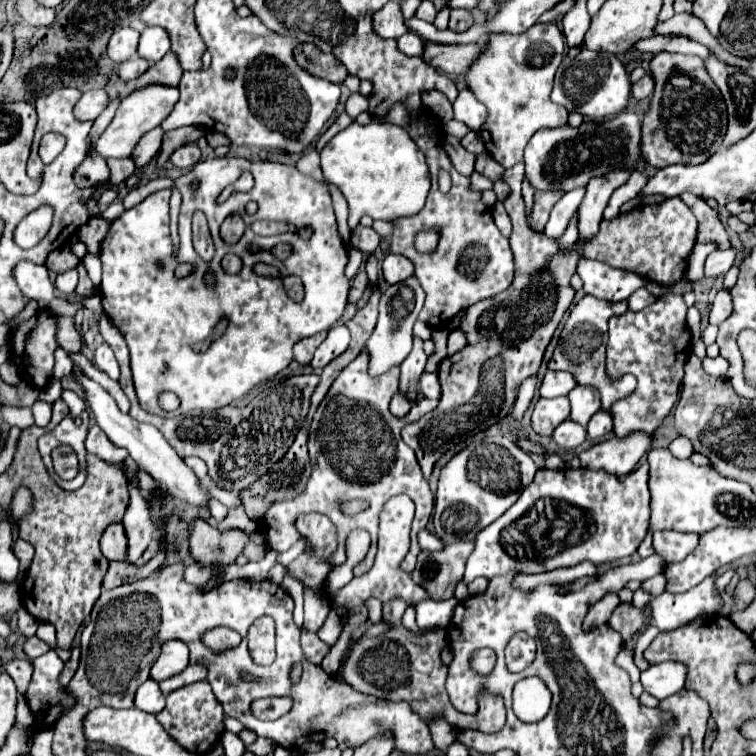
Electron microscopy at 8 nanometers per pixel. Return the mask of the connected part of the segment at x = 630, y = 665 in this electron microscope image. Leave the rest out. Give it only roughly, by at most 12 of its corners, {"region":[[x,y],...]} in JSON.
{"region":[[637,638],[625,644],[627,650],[617,654],[619,668],[629,672],[633,682],[639,680],[639,668],[633,662]]}

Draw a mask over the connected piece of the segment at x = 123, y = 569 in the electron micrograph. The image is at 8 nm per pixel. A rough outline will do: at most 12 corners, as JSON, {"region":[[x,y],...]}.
{"region":[[165,542],[143,566],[111,562],[103,588],[117,588],[145,579],[165,560]]}

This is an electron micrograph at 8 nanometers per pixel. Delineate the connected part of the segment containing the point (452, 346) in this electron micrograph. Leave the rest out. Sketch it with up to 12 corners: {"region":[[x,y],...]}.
{"region":[[449,332],[447,352],[455,354],[465,348],[465,332]]}

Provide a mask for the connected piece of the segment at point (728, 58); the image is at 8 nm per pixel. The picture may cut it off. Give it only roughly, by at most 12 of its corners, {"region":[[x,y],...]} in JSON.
{"region":[[691,12],[661,22],[655,34],[683,34],[705,44],[729,65],[743,67],[746,58],[734,56],[707,32]]}

